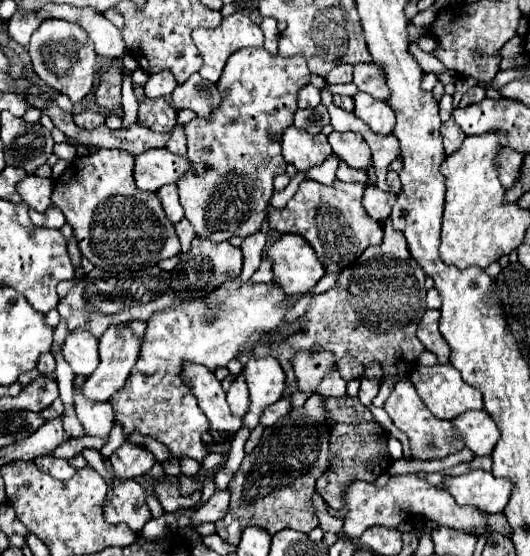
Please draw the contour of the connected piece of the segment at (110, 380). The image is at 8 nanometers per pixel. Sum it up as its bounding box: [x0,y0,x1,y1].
[81,326,141,402]

